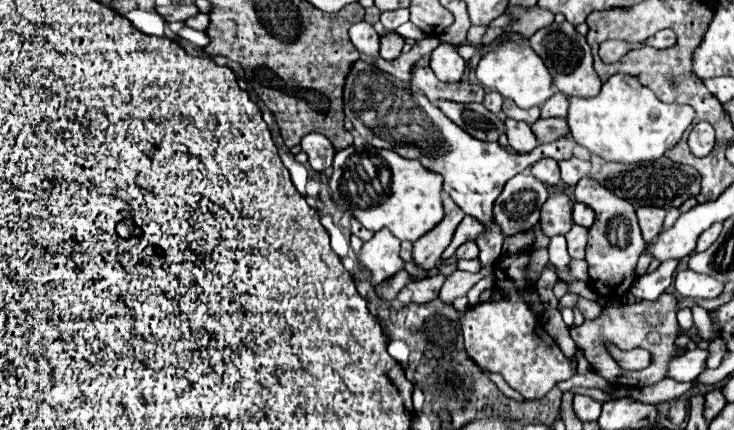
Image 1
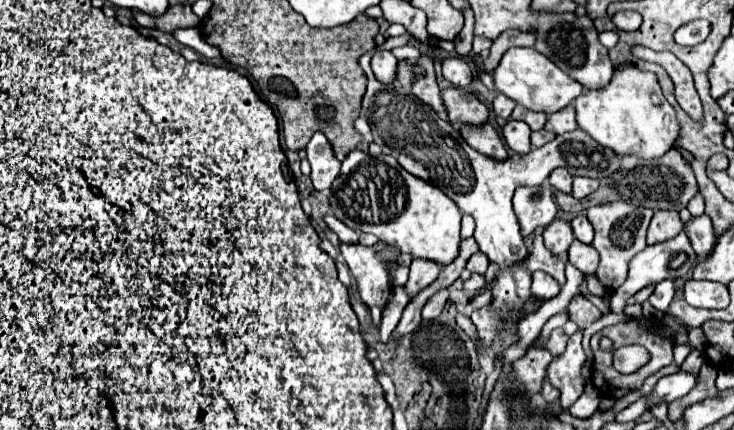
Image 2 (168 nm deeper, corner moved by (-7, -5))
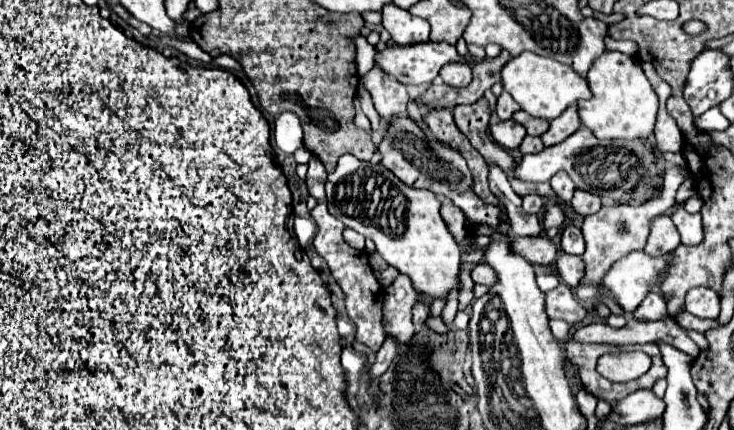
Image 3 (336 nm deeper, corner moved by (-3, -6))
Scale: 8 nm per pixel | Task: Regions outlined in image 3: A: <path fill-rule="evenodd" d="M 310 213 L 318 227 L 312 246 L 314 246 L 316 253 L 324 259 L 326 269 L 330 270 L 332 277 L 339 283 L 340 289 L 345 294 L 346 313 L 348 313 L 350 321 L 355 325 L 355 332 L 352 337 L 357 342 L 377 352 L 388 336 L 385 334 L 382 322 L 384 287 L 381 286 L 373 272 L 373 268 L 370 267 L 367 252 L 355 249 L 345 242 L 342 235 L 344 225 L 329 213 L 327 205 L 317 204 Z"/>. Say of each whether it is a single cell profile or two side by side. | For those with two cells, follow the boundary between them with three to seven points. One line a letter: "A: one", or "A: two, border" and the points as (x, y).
A: one

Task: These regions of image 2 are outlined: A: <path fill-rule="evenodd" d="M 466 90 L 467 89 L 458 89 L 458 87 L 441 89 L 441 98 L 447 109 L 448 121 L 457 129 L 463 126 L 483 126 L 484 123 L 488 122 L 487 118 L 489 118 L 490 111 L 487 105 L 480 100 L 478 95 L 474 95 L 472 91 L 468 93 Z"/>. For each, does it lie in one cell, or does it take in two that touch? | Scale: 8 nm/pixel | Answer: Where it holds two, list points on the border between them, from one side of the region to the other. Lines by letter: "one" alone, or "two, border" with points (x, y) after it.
A: one

